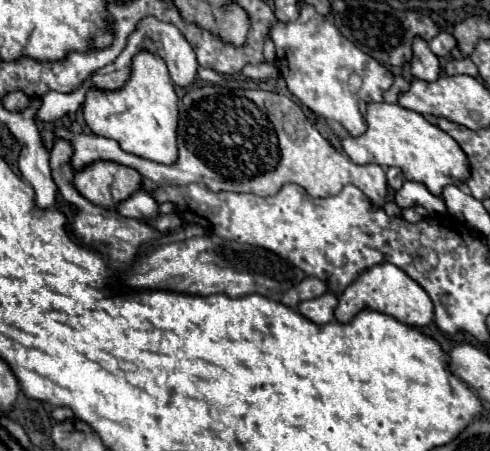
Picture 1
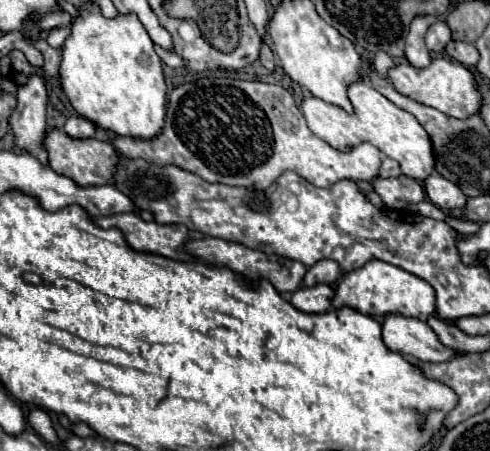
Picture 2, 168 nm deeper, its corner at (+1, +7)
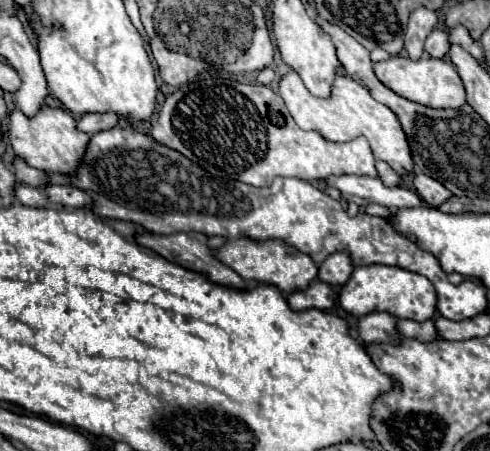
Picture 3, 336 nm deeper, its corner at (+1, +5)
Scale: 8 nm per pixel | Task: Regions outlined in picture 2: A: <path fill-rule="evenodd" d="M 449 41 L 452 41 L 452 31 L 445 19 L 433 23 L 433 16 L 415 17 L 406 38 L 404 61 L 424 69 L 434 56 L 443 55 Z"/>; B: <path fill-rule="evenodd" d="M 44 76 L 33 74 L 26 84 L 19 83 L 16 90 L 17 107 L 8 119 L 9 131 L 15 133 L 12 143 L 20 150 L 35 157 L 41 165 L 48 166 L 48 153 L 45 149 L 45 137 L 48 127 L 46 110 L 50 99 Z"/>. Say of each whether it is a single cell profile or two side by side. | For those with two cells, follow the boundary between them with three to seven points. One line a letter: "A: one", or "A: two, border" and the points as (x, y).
A: two, border (433, 23), (426, 30), (424, 42), (434, 55)
B: one

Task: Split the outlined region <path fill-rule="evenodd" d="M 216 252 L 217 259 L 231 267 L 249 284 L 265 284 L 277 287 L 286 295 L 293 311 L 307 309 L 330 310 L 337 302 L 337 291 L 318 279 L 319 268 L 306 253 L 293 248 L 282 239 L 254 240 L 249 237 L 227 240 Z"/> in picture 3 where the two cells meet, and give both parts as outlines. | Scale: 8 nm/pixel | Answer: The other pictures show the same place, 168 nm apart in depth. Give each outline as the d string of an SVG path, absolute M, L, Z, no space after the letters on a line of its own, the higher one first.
M249 237L227 240L216 252L217 259L231 267L249 284L265 284L277 287L281 294L307 289L318 278L319 268L306 253L293 248L282 239L254 240Z
M316 278L309 283L307 289L286 295L286 300L293 311L320 309L328 312L337 302L337 291Z

